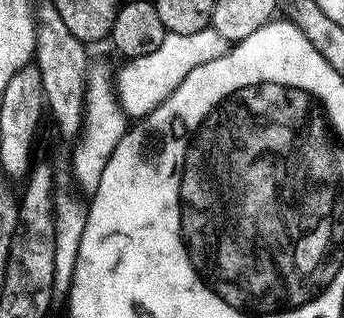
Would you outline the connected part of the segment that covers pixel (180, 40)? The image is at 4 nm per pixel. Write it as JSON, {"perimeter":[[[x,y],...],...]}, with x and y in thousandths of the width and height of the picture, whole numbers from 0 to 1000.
{"perimeter":[[[613,88],[558,97],[515,97],[497,104],[477,135],[451,151],[448,164],[410,170],[384,179],[363,226],[375,283],[363,264],[337,274],[337,318],[349,349],[366,365],[422,365],[445,349],[474,314],[485,311],[491,296],[503,292],[515,270],[538,248],[567,214],[587,217],[628,192],[640,173],[625,154],[625,126],[631,119]]]}

